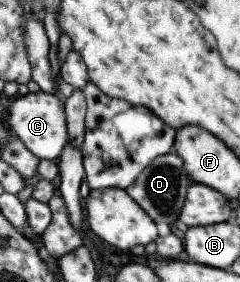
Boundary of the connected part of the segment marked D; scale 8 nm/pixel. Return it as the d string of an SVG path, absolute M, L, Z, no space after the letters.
M171 152L159 157L139 173L135 181L125 188L125 193L153 220L159 236L171 234L171 227L177 227L185 233L187 226L178 221L178 215L183 205L186 189L191 184L181 159Z

